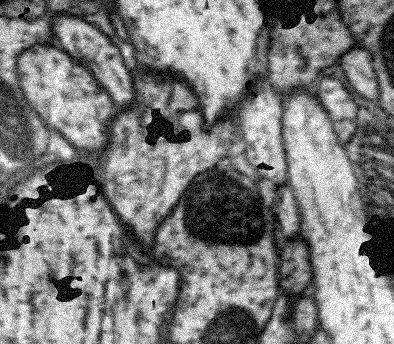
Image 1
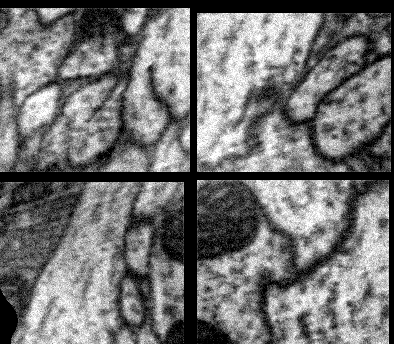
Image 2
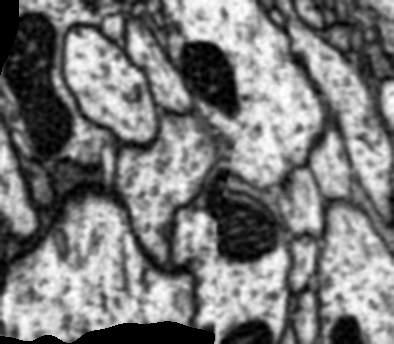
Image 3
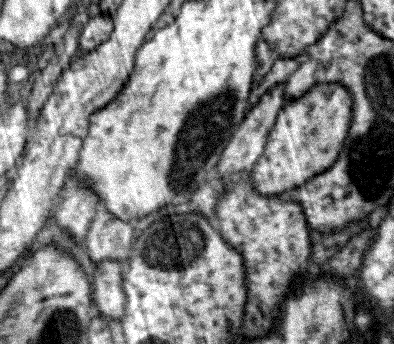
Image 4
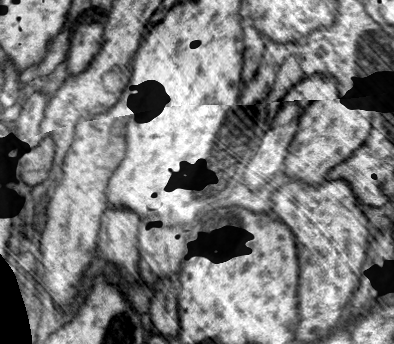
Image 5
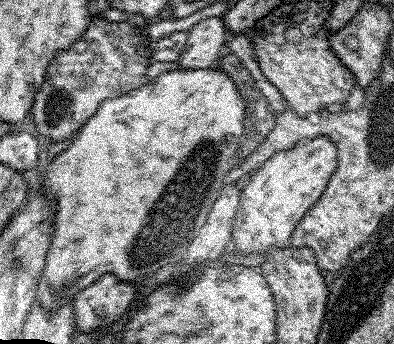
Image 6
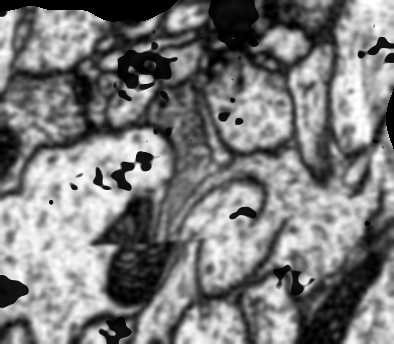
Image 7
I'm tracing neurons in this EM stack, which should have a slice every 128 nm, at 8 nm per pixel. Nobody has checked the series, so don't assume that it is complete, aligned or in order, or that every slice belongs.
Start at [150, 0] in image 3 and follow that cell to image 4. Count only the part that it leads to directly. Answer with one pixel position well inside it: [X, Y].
[264, 55]

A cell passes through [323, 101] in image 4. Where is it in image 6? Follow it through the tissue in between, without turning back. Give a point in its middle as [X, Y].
[290, 184]

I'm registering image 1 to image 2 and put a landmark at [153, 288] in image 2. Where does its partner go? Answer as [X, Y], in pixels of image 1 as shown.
[271, 281]

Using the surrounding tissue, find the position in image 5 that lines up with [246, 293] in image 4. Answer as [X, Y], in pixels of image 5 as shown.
[298, 267]

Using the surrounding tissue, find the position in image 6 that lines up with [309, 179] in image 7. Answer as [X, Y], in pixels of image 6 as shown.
[367, 169]

